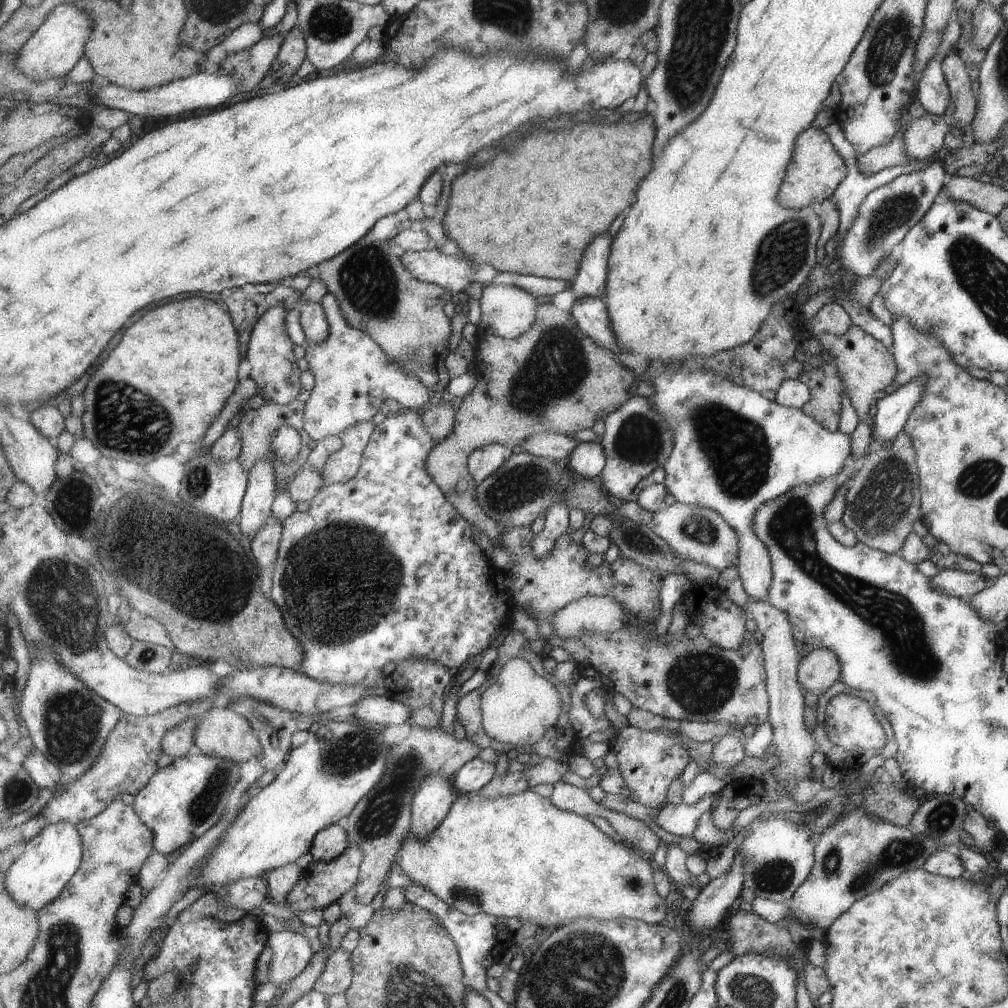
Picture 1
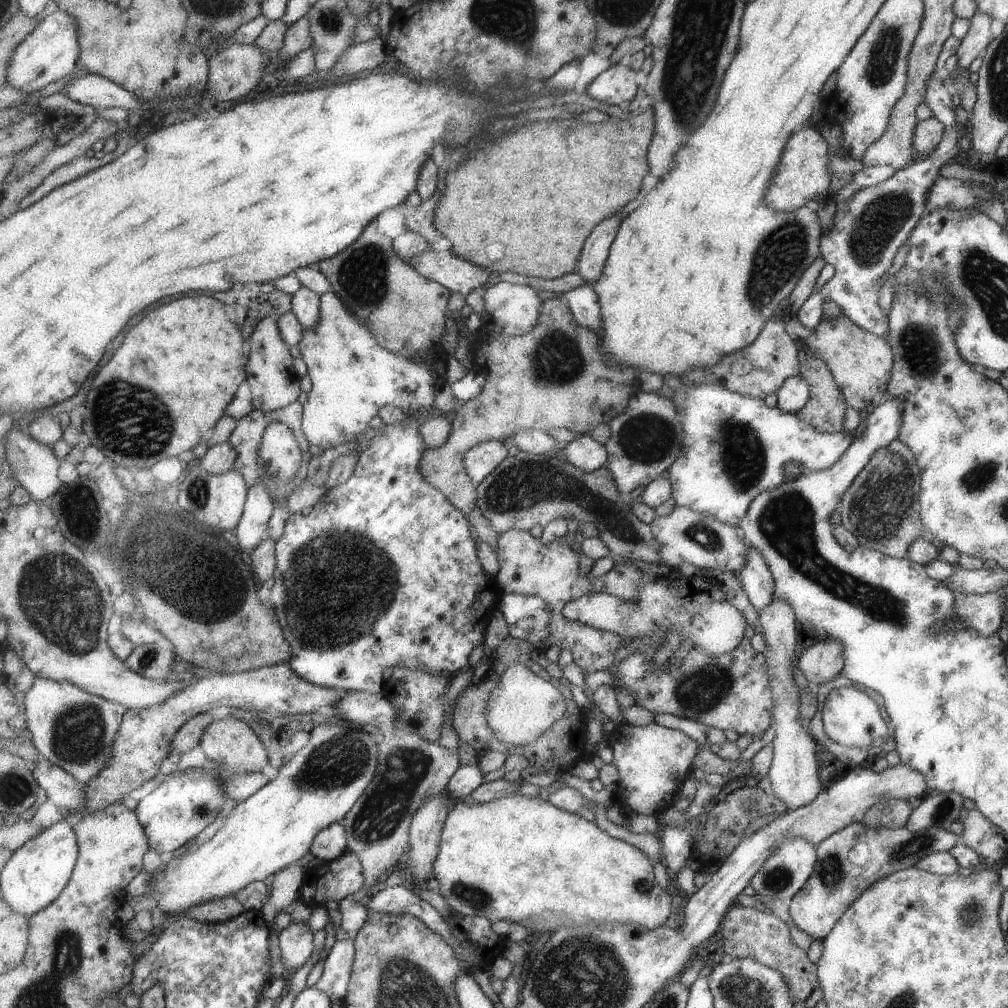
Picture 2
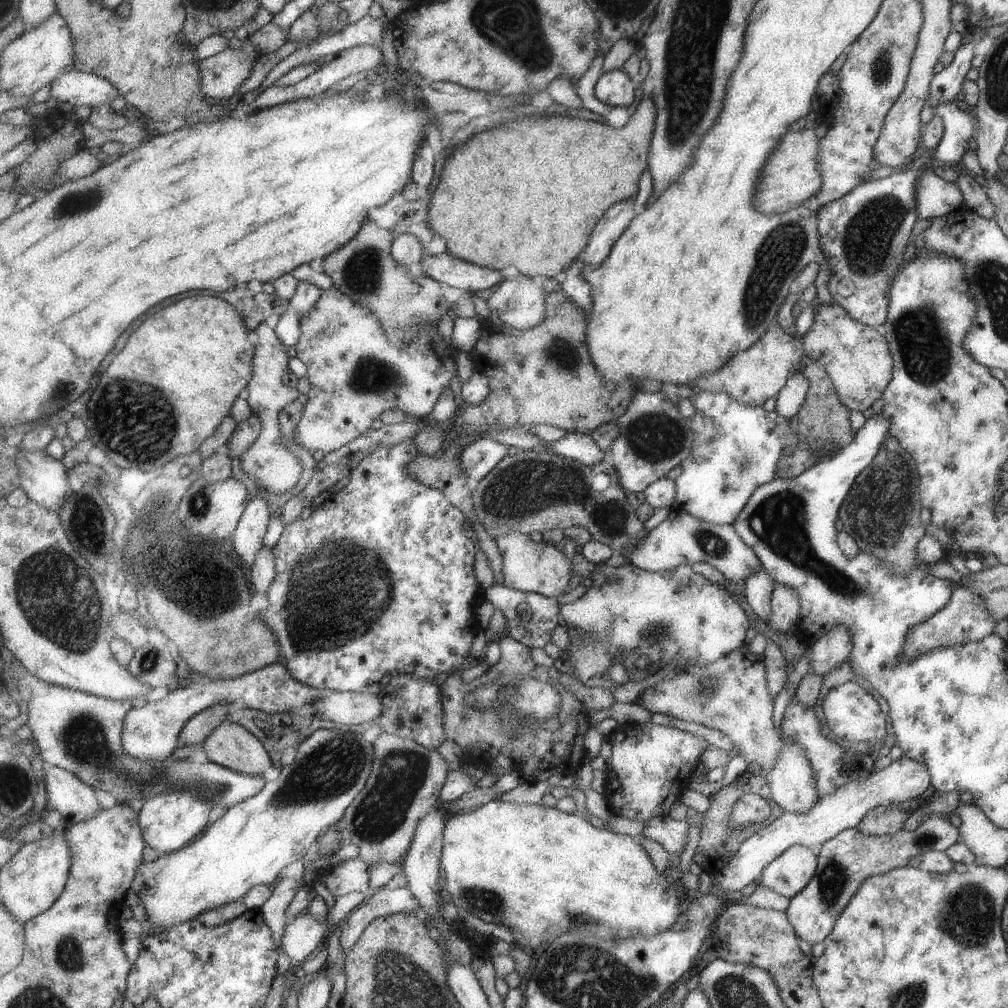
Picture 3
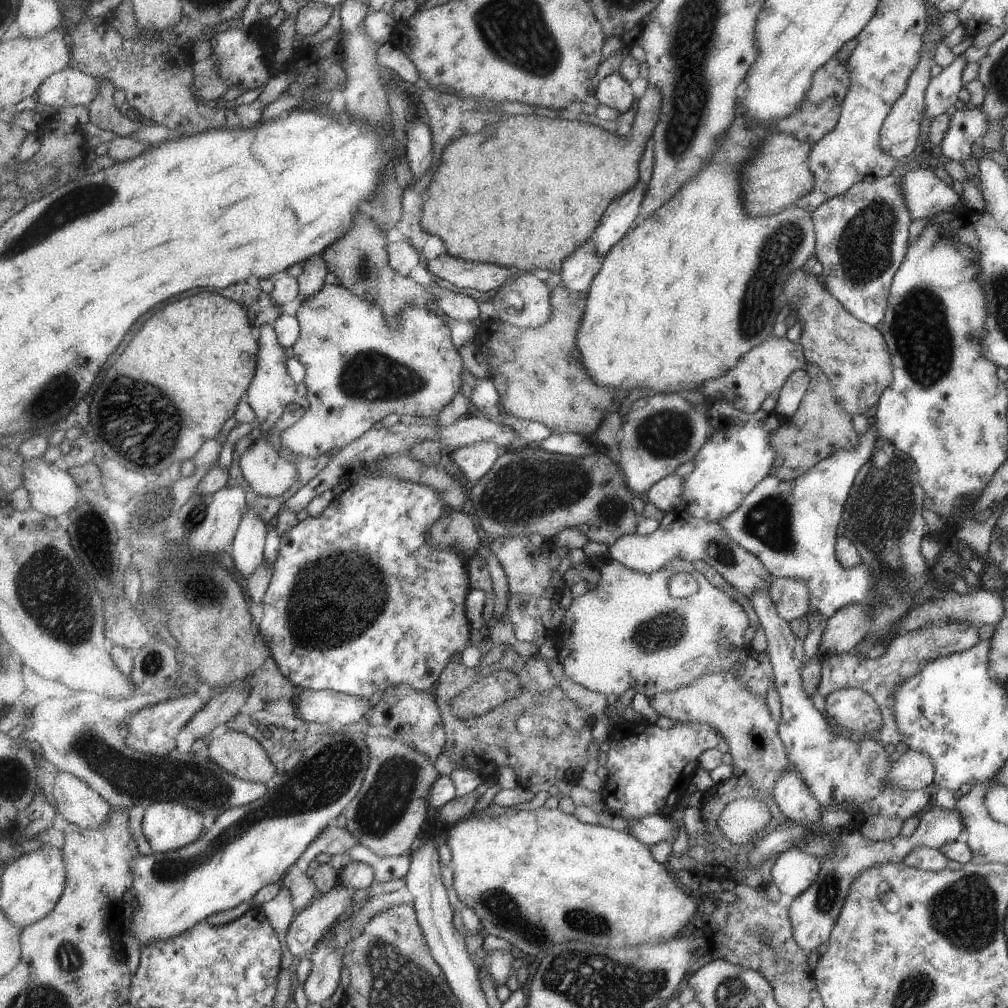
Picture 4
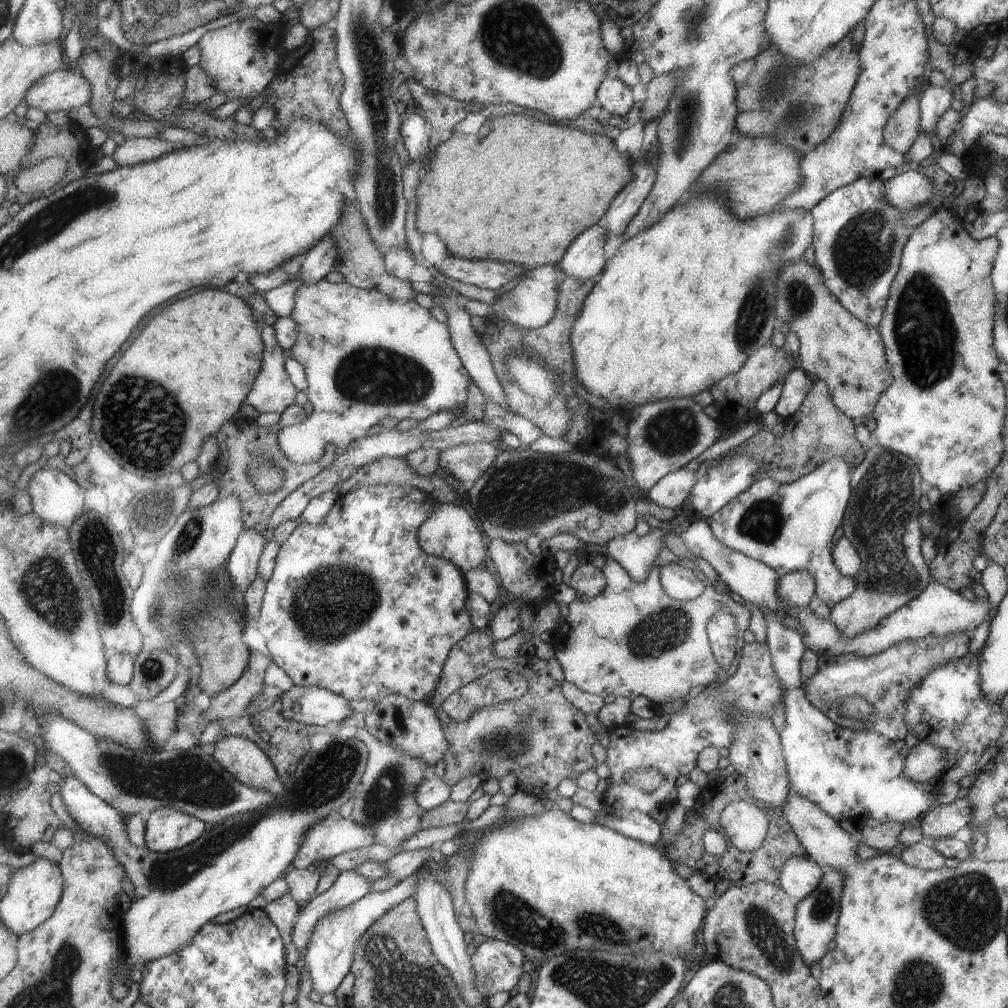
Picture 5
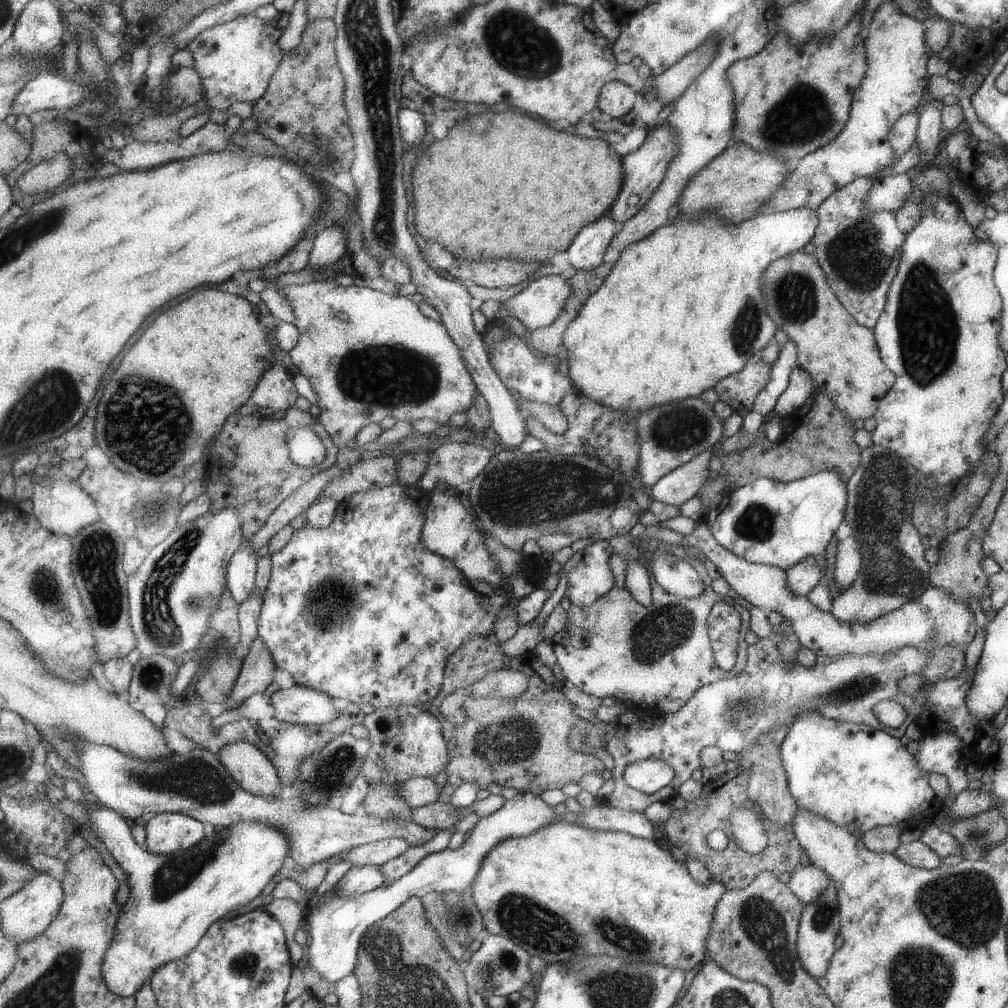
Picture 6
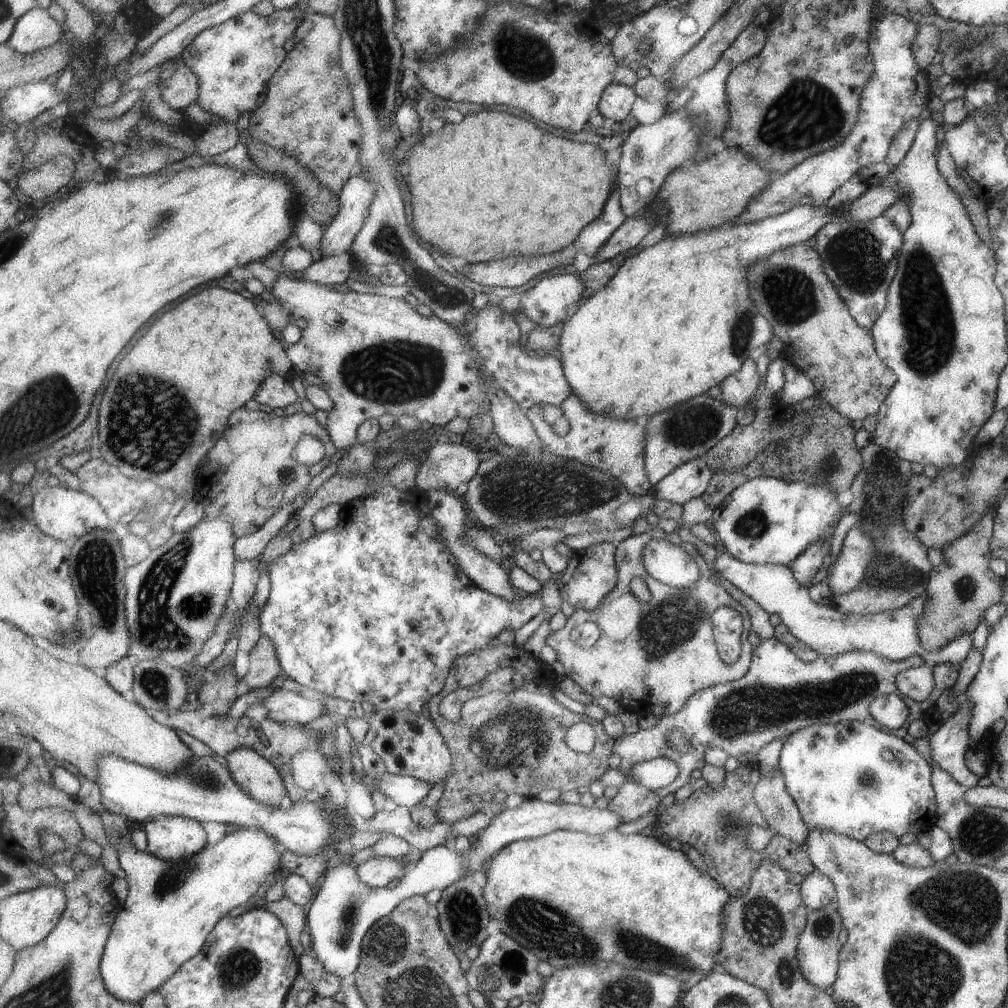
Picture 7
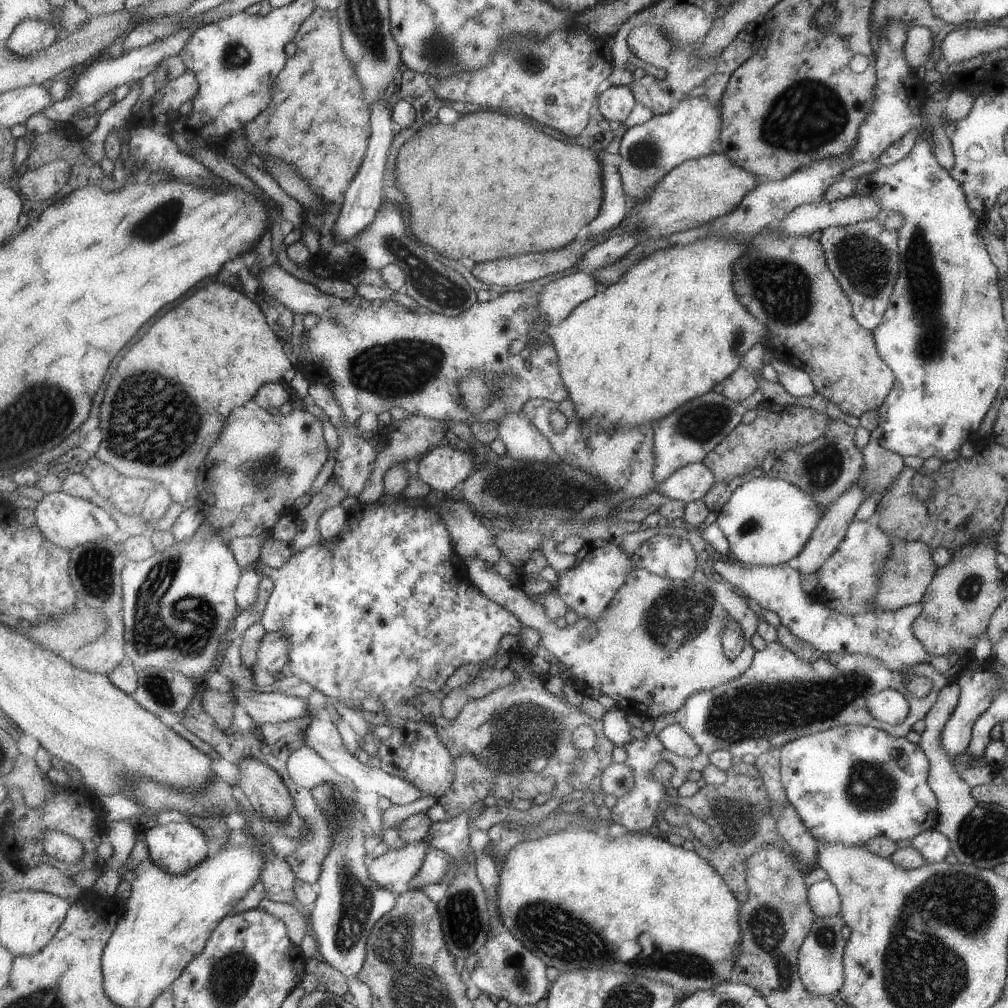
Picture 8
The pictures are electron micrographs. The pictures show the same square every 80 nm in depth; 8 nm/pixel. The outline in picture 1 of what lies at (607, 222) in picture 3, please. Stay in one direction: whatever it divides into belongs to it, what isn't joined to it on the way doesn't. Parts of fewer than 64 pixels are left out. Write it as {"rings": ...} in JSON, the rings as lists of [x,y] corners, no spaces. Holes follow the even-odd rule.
{"rings":[[[609,232],[599,234],[595,236],[595,240],[591,240],[583,256],[583,266],[570,287],[574,302],[581,300],[583,296],[604,298],[607,292],[607,280],[609,280],[613,243],[613,236]]]}

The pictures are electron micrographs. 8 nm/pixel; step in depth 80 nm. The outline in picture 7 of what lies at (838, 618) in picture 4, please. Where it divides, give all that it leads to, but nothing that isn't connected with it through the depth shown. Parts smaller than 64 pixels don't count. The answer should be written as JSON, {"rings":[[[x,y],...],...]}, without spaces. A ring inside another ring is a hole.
{"rings":[[[870,440],[862,448],[862,470],[858,472],[854,482],[848,488],[851,492],[851,502],[847,506],[847,512],[854,512],[860,516],[855,526],[874,540],[874,558],[870,561],[867,576],[864,577],[859,587],[854,591],[832,596],[830,606],[840,613],[870,615],[893,611],[925,594],[926,584],[929,582],[933,566],[927,558],[926,545],[903,526],[902,508],[906,497],[906,482],[913,474],[911,466],[905,466],[905,464],[907,464],[905,459],[891,452],[891,449],[880,447]]]}

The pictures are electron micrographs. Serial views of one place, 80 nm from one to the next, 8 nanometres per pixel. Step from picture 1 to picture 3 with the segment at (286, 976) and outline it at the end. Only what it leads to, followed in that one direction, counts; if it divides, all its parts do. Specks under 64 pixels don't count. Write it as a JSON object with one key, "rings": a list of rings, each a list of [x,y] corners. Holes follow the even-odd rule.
{"rings":[[[307,910],[287,926],[283,936],[284,952],[294,966],[302,964],[320,949],[327,938],[327,918],[315,918]]]}

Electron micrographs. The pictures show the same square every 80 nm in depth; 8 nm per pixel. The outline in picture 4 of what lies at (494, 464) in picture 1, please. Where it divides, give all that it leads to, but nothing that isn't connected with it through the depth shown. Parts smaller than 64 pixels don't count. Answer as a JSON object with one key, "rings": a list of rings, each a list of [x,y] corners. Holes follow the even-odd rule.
{"rings":[[[483,441],[466,447],[455,449],[450,458],[459,466],[469,485],[474,485],[494,467],[503,448],[489,441]]]}

